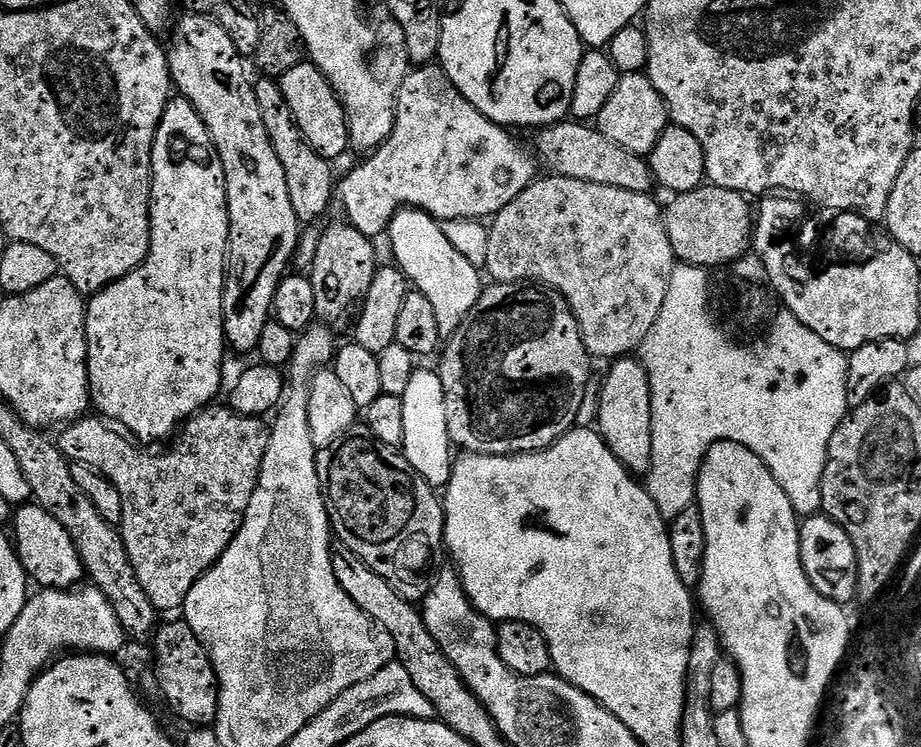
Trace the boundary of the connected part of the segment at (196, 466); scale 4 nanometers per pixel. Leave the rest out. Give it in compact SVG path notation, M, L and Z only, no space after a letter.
M209 406L197 412L196 415L191 416L183 427L179 429L178 437L180 436L180 440L173 439L167 445L169 448L165 452L147 452L144 449L147 447L141 446L131 435L121 431L115 423L109 422L96 414L85 414L79 420L73 420L71 424L61 427L59 429L60 437L55 437L54 440L61 454L72 464L90 466L90 470L94 470L98 474L105 476L114 486L114 490L118 490L119 496L122 497L122 522L118 526L118 531L124 540L126 554L130 558L130 566L134 566L134 574L138 574L138 582L142 582L142 590L146 590L146 598L150 598L150 602L156 608L157 613L160 614L172 612L175 608L176 611L183 609L186 598L194 586L194 582L198 582L198 578L202 578L220 561L222 554L228 549L230 542L236 537L238 530L242 526L244 515L250 506L250 498L254 494L256 483L260 477L262 462L266 458L268 434L270 431L269 425L259 416L243 416L237 412L233 412L231 407L228 406L224 406L224 408L216 407Z

